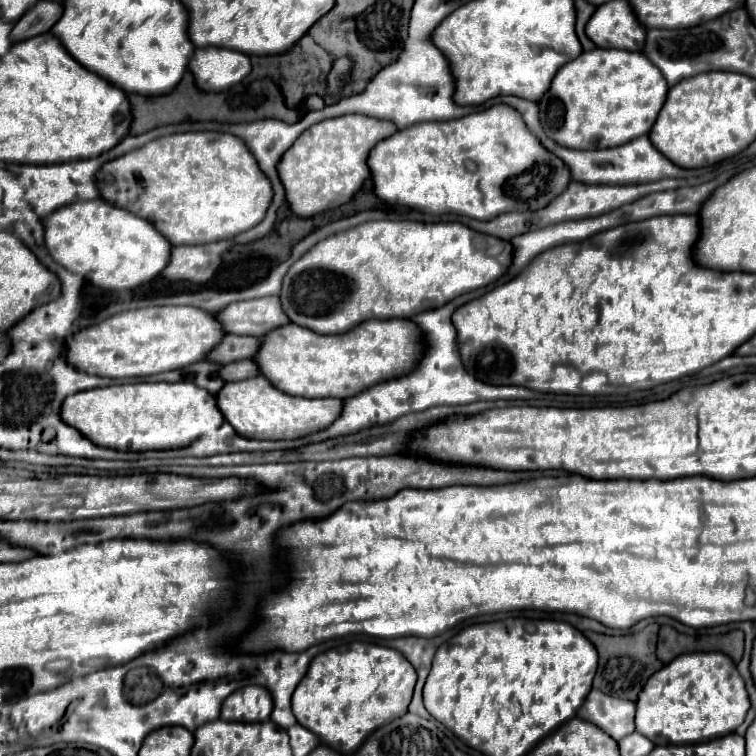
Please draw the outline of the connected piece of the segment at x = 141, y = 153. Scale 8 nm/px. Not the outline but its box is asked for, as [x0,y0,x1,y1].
[97,131,273,245]

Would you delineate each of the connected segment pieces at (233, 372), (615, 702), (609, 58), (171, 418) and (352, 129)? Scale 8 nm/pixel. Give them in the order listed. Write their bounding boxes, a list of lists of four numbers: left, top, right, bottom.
[[221,359,259,381],[577,689,635,741],[539,51,669,147],[63,381,225,451],[279,115,397,217]]

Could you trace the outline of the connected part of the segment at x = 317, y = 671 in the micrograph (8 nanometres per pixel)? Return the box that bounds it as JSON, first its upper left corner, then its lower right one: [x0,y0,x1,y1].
[293,641,417,753]

